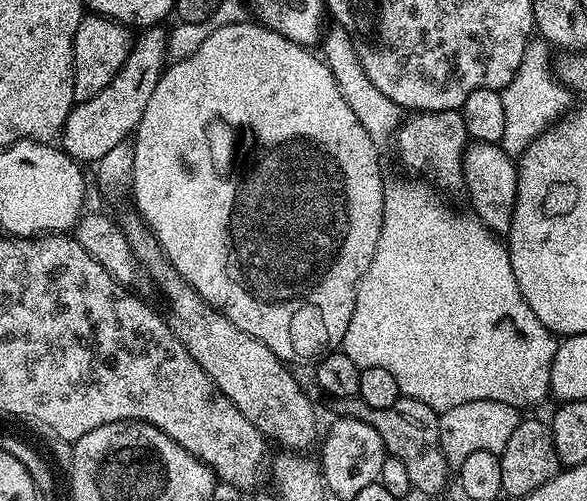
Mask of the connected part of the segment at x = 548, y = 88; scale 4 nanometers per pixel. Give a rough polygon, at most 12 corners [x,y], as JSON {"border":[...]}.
{"border":[[545,40],[500,91],[500,146],[523,149],[570,107]]}

